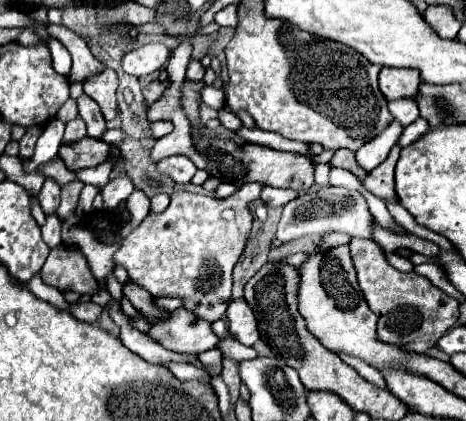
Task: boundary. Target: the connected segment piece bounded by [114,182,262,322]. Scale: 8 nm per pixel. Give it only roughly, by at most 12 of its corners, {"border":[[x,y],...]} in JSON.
{"border":[[262,184],[176,192],[114,262],[216,322]]}

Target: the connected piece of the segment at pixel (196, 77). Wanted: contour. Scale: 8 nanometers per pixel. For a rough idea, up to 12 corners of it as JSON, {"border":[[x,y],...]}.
{"border":[[196,60],[190,62],[186,78],[202,82],[206,68]]}

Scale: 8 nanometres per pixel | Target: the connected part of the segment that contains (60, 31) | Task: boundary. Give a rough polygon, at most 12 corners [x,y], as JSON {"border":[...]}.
{"border":[[60,24],[48,32],[74,58],[72,84],[104,72],[106,66],[90,54],[86,42]]}

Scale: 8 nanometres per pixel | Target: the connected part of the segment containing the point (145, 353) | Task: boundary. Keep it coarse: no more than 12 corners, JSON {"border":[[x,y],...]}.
{"border":[[118,300],[108,314],[120,328],[120,340],[130,352],[152,364],[188,362],[190,356],[170,352],[150,336],[134,330]]}

